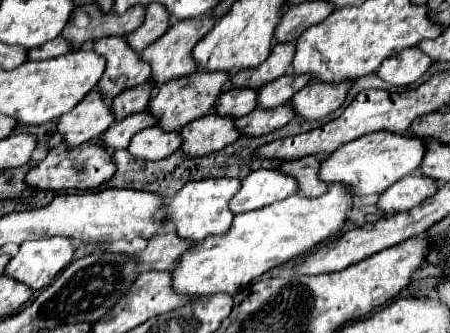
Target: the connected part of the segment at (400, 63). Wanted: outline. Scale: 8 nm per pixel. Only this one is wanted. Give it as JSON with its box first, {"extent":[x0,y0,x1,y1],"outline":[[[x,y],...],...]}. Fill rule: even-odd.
{"extent":[376,47,432,87],"outline":[[[412,47],[412,49],[400,51],[398,55],[392,55],[390,59],[384,59],[376,75],[388,85],[406,87],[418,81],[428,71],[430,65],[432,65],[432,59],[426,57],[418,47]]]}

